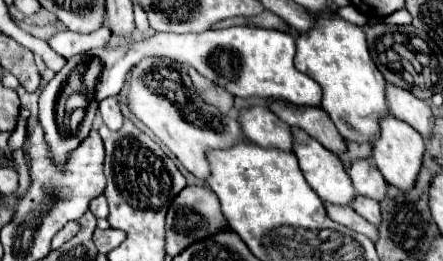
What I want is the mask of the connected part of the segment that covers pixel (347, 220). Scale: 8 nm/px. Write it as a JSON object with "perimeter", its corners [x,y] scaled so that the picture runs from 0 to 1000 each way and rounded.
{"perimeter":[[[734,778],[734,801],[738,801],[738,824],[752,847],[761,847],[761,854],[770,854],[770,862],[806,885],[806,893],[828,900],[837,923],[851,916],[851,870],[837,862],[837,854],[828,854],[828,839],[819,839],[792,793],[779,793],[779,785],[770,793],[770,785],[752,785],[752,778]]]}

